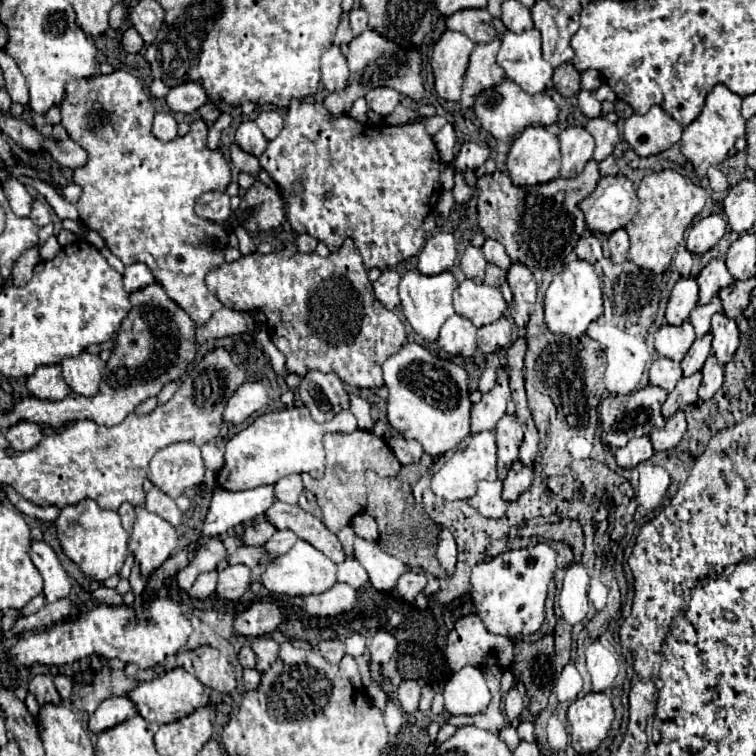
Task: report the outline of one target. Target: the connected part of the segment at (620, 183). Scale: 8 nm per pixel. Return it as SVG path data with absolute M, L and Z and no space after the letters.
M624 175L600 177L596 189L580 203L586 227L592 233L610 235L622 229L638 213L638 197L634 183Z

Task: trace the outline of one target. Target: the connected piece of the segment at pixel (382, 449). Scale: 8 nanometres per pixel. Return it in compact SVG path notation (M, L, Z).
M354 431L354 433L326 433L324 435L326 449L326 473L322 479L312 479L302 473L304 489L316 495L318 507L322 511L322 523L338 533L342 527L350 523L350 519L364 511L366 507L366 487L364 473L368 469L380 473L380 477L394 477L400 471L400 461L394 457L392 449L386 441L376 437L372 431Z

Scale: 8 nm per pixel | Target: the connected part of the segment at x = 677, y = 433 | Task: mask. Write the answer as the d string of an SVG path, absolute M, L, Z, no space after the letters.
M678 411L676 415L672 415L666 421L666 425L662 429L652 427L648 437L654 445L654 451L666 451L666 449L676 447L680 443L680 439L684 437L684 433L686 433L686 419L684 419L684 413Z

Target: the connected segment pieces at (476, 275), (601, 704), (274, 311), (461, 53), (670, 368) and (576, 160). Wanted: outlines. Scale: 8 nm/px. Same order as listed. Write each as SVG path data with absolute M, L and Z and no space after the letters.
M470 245L460 257L460 269L474 283L482 283L484 281L484 269L486 269L486 259L482 255L482 249Z
M586 693L568 707L570 739L576 753L586 755L598 749L614 721L612 701L606 693Z
M346 239L336 253L320 257L316 253L296 253L290 259L282 259L274 253L250 253L242 255L238 261L222 263L206 275L206 287L212 291L220 303L234 311L256 313L262 311L268 319L268 333L272 343L286 357L286 371L296 375L306 375L312 369L324 373L336 373L346 385L360 389L378 389L384 385L382 363L406 343L404 323L396 313L386 309L372 291L368 281L368 271L364 269L362 255L356 251L354 241Z
M446 31L432 51L434 89L446 101L458 101L464 83L464 73L474 43L456 31Z
M658 357L658 359L652 361L652 365L650 365L650 385L662 387L664 391L670 393L680 379L682 379L680 363L676 363L672 359L664 359L664 357Z
M566 127L560 135L562 151L562 171L560 177L576 177L582 173L584 165L592 159L594 137L584 127Z

